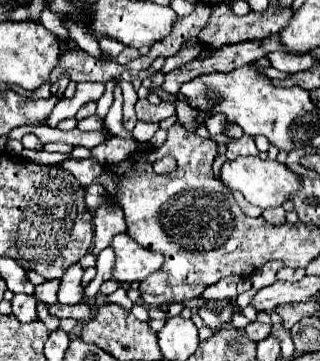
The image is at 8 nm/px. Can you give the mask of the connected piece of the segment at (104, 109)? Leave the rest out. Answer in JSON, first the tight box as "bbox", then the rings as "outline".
{"bbox":[96,81,116,119],"outline":[[[108,81],[106,83],[106,91],[104,91],[104,95],[98,99],[98,109],[96,109],[96,115],[100,117],[100,119],[104,119],[106,117],[106,113],[108,113],[108,109],[110,109],[110,105],[112,105],[112,89],[116,87],[116,83],[114,81]]]}

